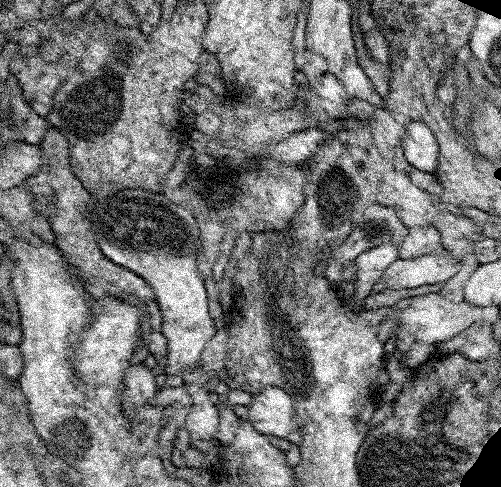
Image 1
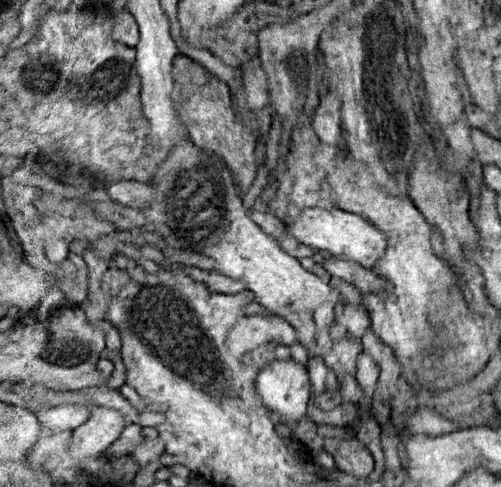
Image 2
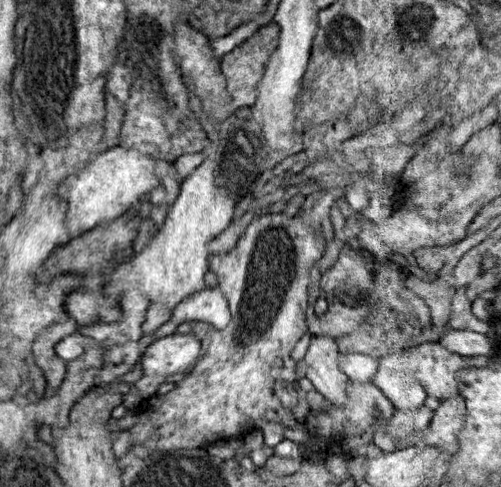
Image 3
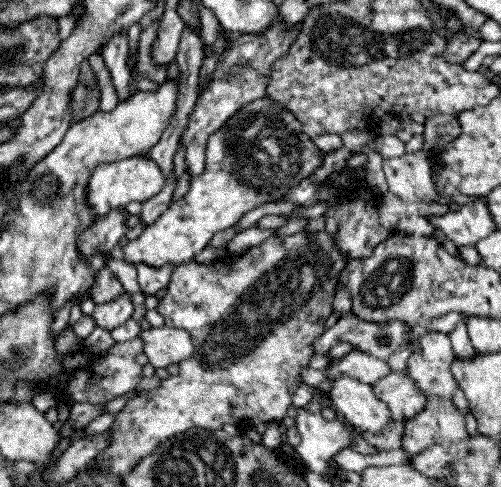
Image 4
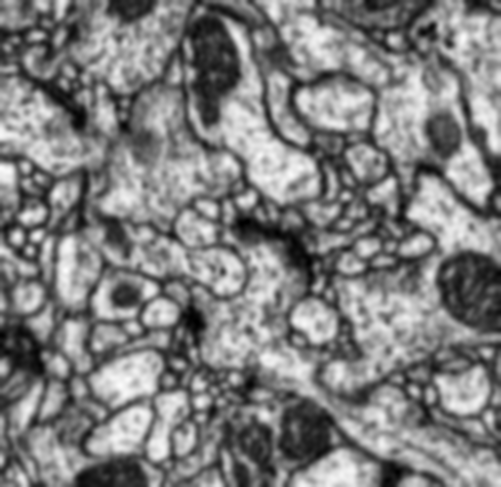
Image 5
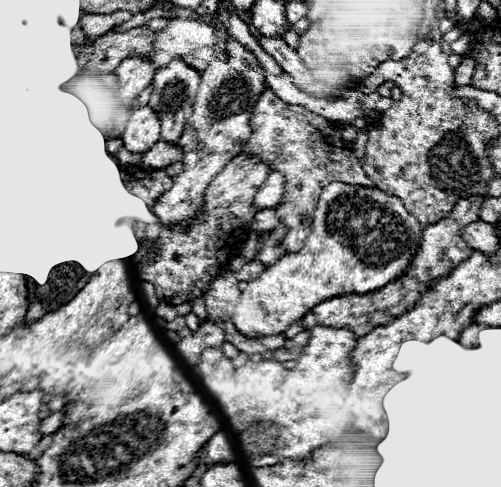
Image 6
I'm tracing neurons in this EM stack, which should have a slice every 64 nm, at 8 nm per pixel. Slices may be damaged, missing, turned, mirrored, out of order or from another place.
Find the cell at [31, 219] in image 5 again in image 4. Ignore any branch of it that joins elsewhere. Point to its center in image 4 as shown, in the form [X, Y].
[469, 226]

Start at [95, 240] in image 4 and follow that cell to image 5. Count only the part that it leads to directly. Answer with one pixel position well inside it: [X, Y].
[368, 164]

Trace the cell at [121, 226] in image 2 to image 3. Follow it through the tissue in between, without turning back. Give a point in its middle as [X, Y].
[288, 164]

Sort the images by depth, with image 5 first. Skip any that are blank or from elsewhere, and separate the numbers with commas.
5, 6, 1, 4, 2, 3

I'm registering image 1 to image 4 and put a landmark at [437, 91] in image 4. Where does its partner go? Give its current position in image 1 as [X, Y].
[175, 50]

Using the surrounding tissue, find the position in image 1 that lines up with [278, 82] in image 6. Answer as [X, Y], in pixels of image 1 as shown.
[301, 147]

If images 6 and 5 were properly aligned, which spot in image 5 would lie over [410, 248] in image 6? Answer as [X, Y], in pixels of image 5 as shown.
[223, 29]

